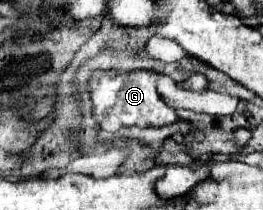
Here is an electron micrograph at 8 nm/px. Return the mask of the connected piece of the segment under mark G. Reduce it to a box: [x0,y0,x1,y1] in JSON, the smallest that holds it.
[88,70,178,128]

